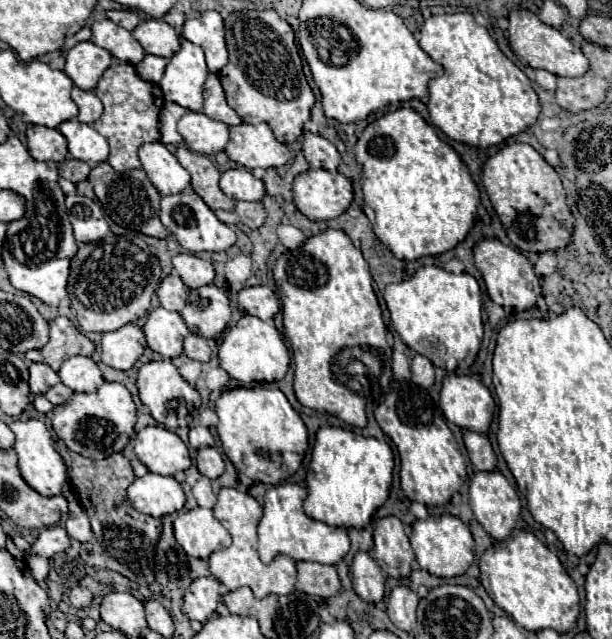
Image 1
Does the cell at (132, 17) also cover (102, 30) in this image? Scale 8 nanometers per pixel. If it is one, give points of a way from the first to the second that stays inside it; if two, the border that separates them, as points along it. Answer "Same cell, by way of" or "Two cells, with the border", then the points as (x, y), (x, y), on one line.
Two cells, with the border (104, 16), (107, 19), (111, 19), (112, 22), (117, 23), (117, 25), (123, 27), (123, 29), (127, 29), (127, 31), (132, 32)

